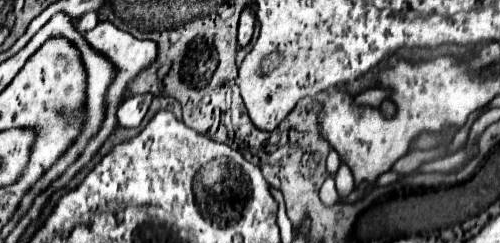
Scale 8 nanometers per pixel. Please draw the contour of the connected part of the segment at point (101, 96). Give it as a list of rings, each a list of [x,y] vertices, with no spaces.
[[[87,43],[87,47],[89,47],[89,57],[85,61],[85,67],[87,67],[87,119],[85,119],[85,127],[83,127],[79,141],[73,147],[69,147],[69,151],[57,161],[57,165],[53,165],[45,173],[45,175],[53,173],[53,177],[51,177],[53,181],[57,181],[67,171],[67,167],[71,167],[79,159],[79,155],[85,151],[87,143],[99,133],[99,129],[105,121],[105,95],[117,77],[115,63],[107,55],[101,55],[89,43]]]

